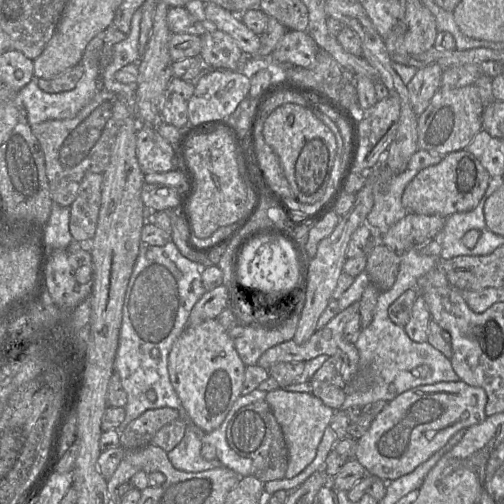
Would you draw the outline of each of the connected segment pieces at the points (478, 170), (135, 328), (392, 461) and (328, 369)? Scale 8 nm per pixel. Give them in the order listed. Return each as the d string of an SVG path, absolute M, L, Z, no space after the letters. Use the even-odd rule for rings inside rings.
M468 150L454 151L443 156L438 164L419 171L405 187L401 197L401 203L408 213L434 215L446 218L456 212L473 210L484 196L490 178L491 176L481 165L479 160Z
M169 240L163 246L151 246L140 241L138 256L125 293L119 345L114 363L114 371L119 374L122 386L127 394L127 403L124 406L125 418L115 428L119 433L119 437L120 433L131 421L149 409L162 407L177 409L179 418L186 425L193 425L170 382L168 356L173 343L187 327L193 306L204 292L201 281L201 268L197 263L184 257L172 241ZM149 390L153 390L156 394L154 401L150 401L146 396Z
M461 380L416 386L389 401L375 417L368 431L357 440L356 459L369 475L385 482L398 479L427 461L459 430L484 422L486 404L483 388Z
M330 356L310 380L311 393L333 410L339 410L347 397L341 368L341 358Z

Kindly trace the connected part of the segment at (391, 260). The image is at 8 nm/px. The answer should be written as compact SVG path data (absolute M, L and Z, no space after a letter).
M377 243L368 252L364 271L369 282L380 292L389 290L395 283L401 255L382 243Z

